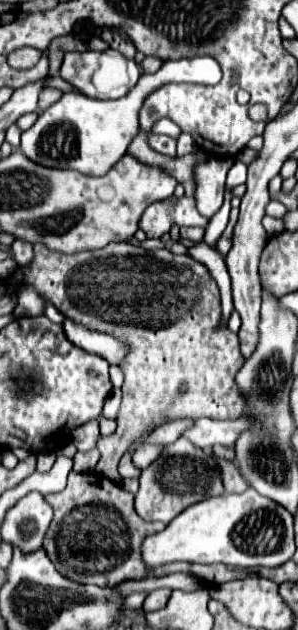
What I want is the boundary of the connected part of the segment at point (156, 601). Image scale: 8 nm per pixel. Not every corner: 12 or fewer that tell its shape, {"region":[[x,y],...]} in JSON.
{"region":[[170,589],[148,593],[144,611],[158,611],[170,599]]}

